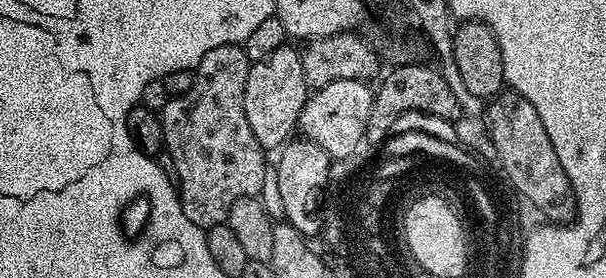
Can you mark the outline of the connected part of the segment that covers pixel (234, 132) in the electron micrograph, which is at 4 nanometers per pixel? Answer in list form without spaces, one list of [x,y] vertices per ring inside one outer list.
[[[225,44],[216,46],[216,50],[208,50],[198,67],[193,69],[192,90],[170,99],[160,113],[164,152],[176,162],[179,175],[177,190],[182,209],[184,214],[188,214],[188,222],[203,230],[225,224],[232,202],[245,196],[257,197],[258,191],[268,184],[267,153],[260,142],[256,142],[256,134],[252,134],[252,126],[248,126],[248,118],[244,114],[244,82],[248,82],[251,63],[245,47],[240,44]]]

